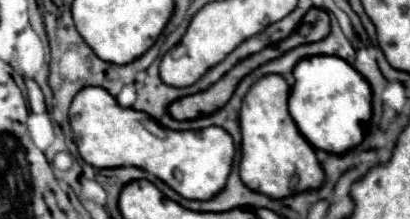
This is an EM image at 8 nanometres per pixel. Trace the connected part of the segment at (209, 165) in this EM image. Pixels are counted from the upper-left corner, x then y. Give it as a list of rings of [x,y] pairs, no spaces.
[[[85,87],[71,103],[69,121],[73,141],[85,163],[107,167],[139,167],[175,189],[185,199],[205,201],[215,197],[229,177],[235,145],[223,127],[205,127],[199,131],[167,131],[167,137],[155,137],[143,125],[145,113],[121,107],[103,87]]]

